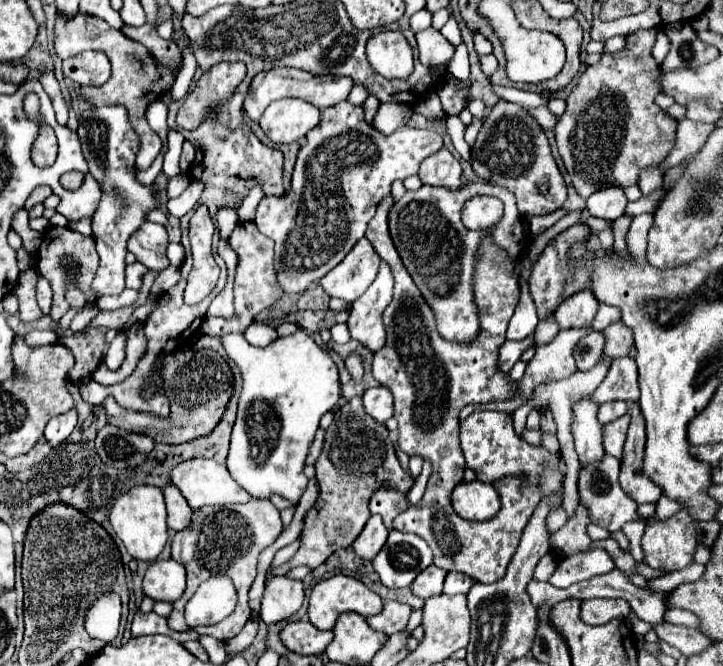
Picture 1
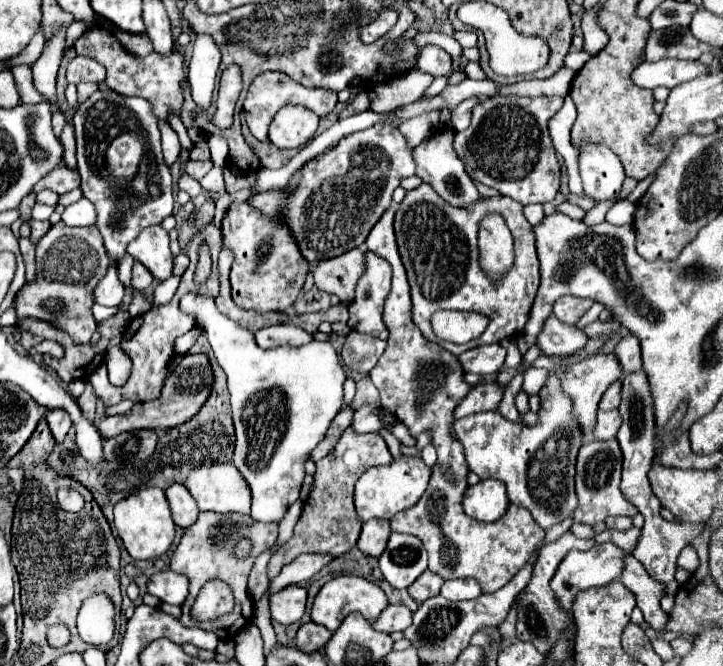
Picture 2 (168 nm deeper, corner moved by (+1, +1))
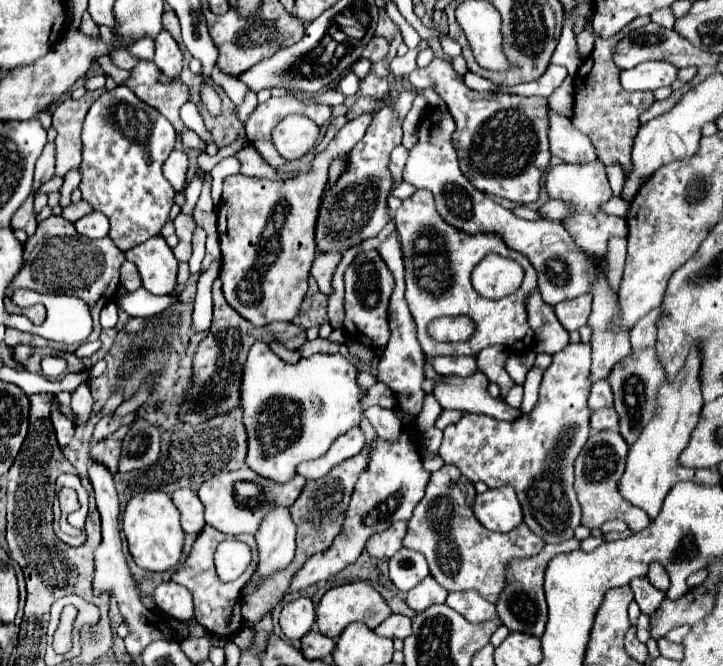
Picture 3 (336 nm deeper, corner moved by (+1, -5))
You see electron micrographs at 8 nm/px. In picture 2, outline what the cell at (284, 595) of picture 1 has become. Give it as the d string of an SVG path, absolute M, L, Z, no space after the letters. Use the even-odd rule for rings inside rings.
M289 586L271 596L271 618L283 626L299 622L305 612L307 590L303 586Z

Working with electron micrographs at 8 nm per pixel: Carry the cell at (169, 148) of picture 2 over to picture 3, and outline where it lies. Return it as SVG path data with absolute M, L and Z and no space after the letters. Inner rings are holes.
M173 150L173 154L169 154L169 158L163 164L163 174L171 182L175 192L185 190L187 166L189 166L189 162L187 162L187 154L183 150Z

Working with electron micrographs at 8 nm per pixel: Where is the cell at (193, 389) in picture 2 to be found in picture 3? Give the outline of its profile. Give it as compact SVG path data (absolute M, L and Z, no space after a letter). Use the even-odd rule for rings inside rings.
M121 426L111 438L93 444L89 450L89 460L105 466L111 474L117 474L117 460L121 456L121 442L125 434L127 434L127 426Z

